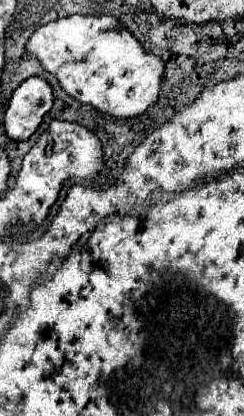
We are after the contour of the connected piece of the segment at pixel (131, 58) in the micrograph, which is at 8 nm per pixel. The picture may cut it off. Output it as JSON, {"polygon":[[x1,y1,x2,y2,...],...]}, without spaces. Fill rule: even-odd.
{"polygon":[[68,16,40,26,26,44,44,70,48,70,66,94,116,118,132,118,146,112,158,100,164,80,164,62,144,52,138,40,112,16]]}

